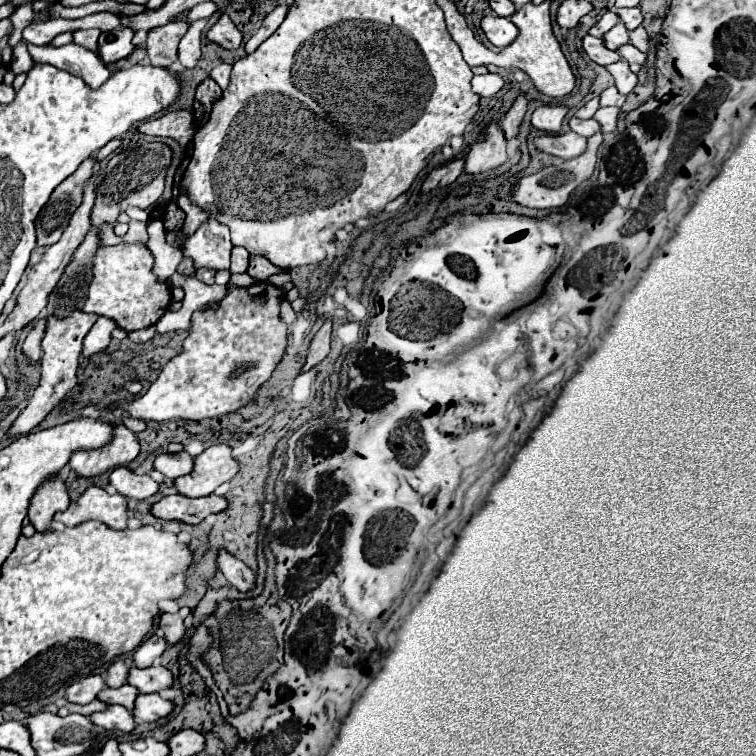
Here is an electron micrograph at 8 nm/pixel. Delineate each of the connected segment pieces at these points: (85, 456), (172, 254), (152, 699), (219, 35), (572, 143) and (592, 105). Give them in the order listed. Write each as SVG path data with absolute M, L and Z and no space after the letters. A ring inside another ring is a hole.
M120 424L114 432L114 440L110 442L110 448L100 448L98 452L76 452L70 458L70 468L80 478L96 478L102 476L118 466L128 466L138 458L140 444L136 436Z
M148 220L150 234L150 252L154 256L154 274L158 282L166 282L182 262L182 250L172 248L164 242L164 224L162 220Z
M140 694L132 714L136 716L136 722L156 722L160 718L166 720L174 708L174 702L164 700L160 694Z
M222 14L218 18L218 22L206 32L206 36L208 36L208 40L212 40L224 48L232 48L232 50L236 50L242 42L242 34L234 26L234 22L228 18L228 14Z
M564 132L560 136L538 136L534 138L536 146L548 154L560 156L560 158L578 158L586 152L586 138L578 136L576 132Z
M592 98L592 100L588 100L578 112L576 112L576 116L578 118L594 118L594 114L600 110L600 102L598 102L598 98Z

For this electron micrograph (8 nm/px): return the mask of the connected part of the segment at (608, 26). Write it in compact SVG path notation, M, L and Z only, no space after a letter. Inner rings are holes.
M608 10L606 14L602 14L602 18L598 20L598 24L590 28L590 34L592 36L598 36L598 38L604 38L604 34L608 30L612 30L618 22L620 22L620 16L616 14L616 10Z

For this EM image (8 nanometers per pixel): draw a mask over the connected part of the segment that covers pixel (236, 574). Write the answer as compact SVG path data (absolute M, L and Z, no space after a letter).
M220 550L216 558L220 572L226 576L226 580L238 590L238 592L250 592L256 588L256 574L238 558L230 556L228 552Z

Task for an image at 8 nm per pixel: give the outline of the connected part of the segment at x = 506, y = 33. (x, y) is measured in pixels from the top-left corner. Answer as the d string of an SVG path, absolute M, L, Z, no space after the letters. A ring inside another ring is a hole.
M484 16L482 30L496 48L506 48L518 38L518 28L508 18L500 18L500 16Z

